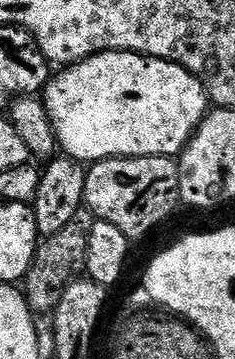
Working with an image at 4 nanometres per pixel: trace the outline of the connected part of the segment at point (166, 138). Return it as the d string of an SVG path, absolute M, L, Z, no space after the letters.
M110 51L109 53L99 53L90 59L80 61L76 65L67 66L63 71L49 80L42 93L42 100L49 119L52 120L52 127L56 130L56 139L59 148L63 150L69 158L81 163L95 163L105 161L108 157L170 157L179 158L184 152L184 147L188 140L192 138L200 122L204 120L210 109L208 92L204 90L204 84L197 79L193 73L186 71L182 66L176 65L172 61L163 61L157 57L145 57L142 53L119 53Z

